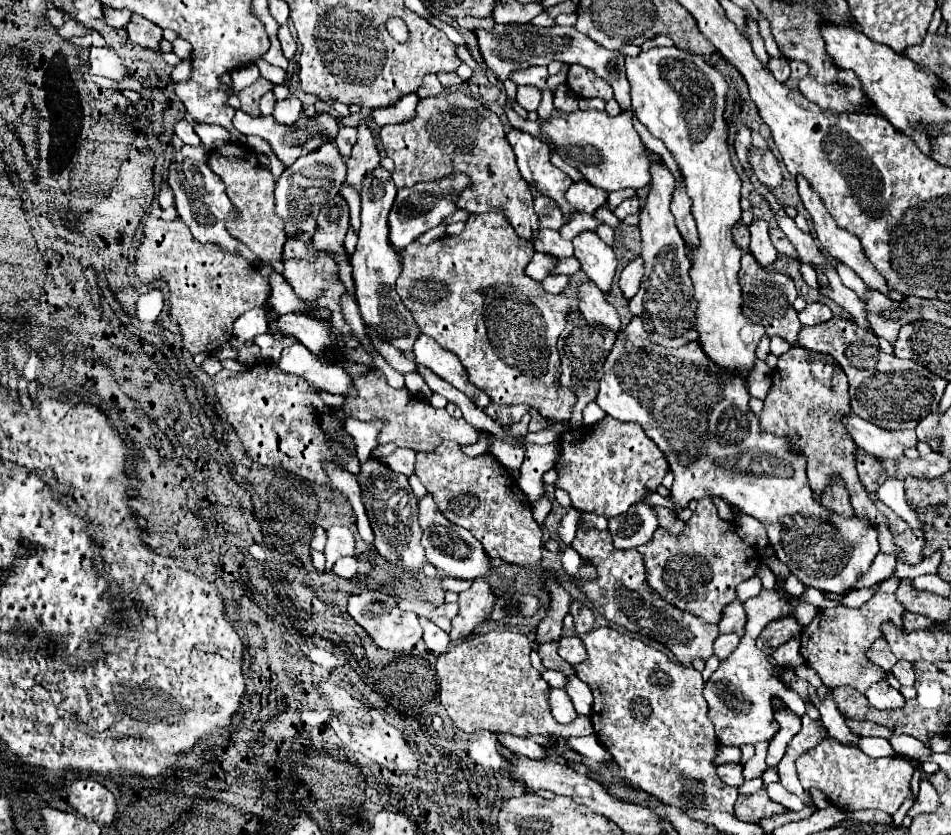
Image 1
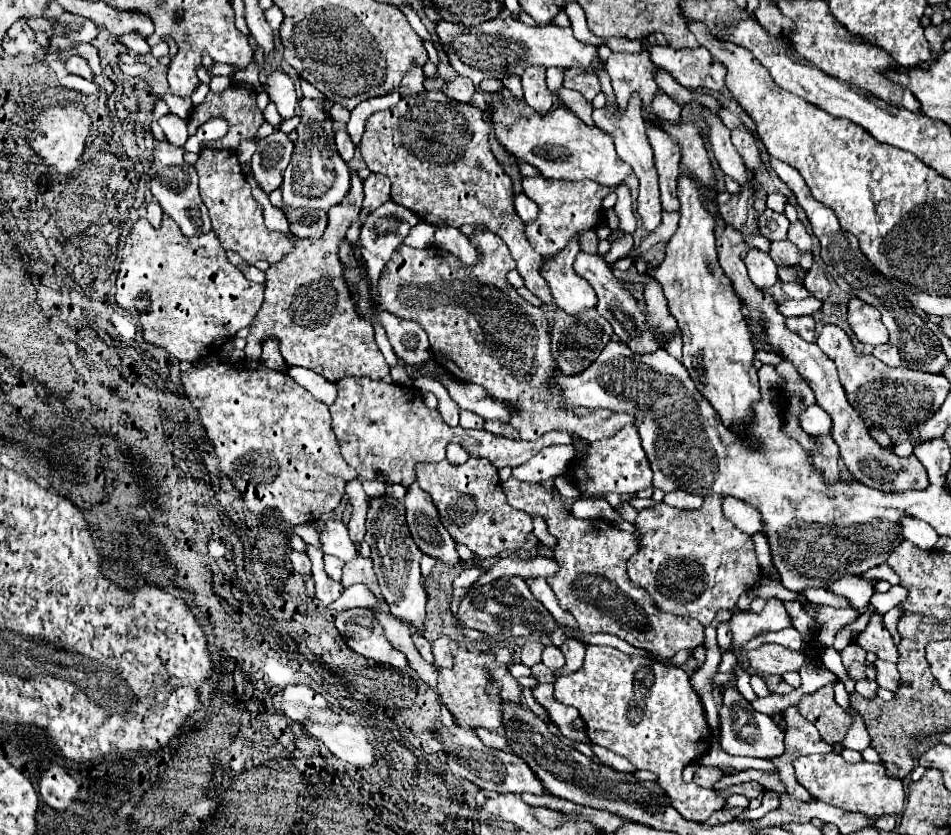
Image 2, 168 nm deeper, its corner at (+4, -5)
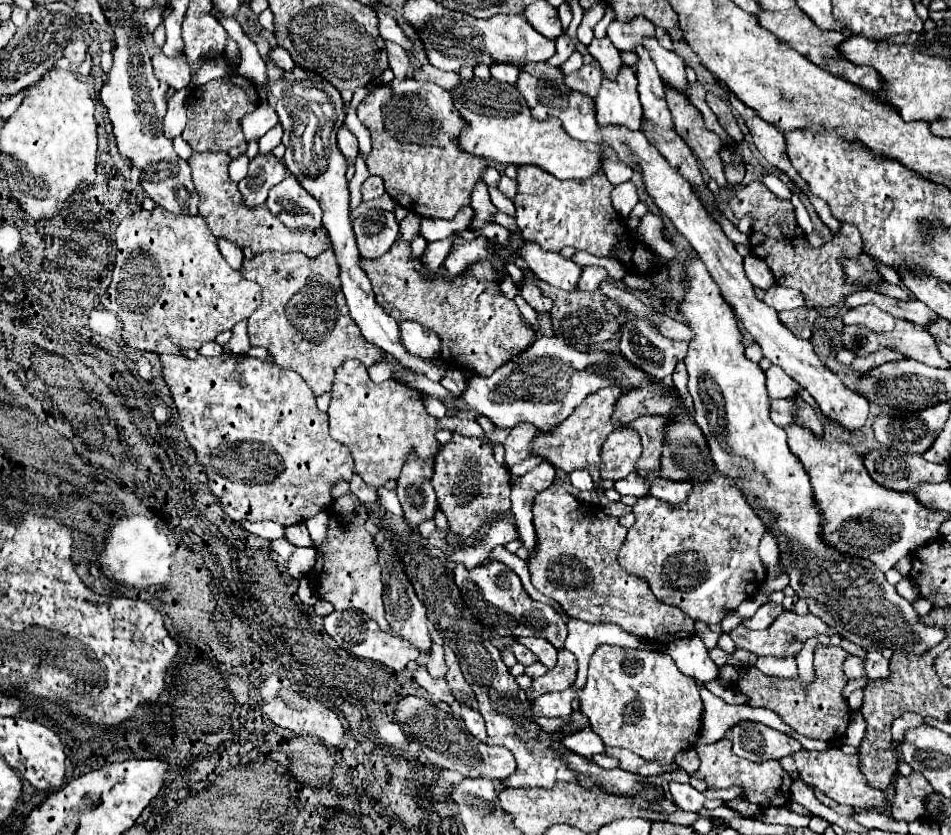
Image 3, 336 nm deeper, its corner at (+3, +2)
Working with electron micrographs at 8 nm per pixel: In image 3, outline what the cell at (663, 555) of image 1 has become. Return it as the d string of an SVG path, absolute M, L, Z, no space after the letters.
M713 476L707 480L707 484L693 484L687 504L679 508L673 508L653 496L639 498L633 506L633 514L635 524L629 528L627 540L619 552L621 568L629 574L645 578L651 586L651 592L661 602L681 608L693 620L719 624L725 618L727 608L737 608L763 584L767 572L757 554L757 546L765 528L743 498L743 492L725 476Z

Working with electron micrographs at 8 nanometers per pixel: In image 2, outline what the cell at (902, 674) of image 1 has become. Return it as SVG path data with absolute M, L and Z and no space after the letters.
M876 659L874 667L876 667L876 683L888 691L896 691L900 685L900 675L898 675L896 663L886 663L886 661Z

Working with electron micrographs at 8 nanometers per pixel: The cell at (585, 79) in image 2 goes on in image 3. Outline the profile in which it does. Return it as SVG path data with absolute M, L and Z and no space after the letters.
M581 66L577 72L565 76L565 84L571 88L571 90L577 90L577 92L583 92L591 98L597 96L599 92L599 86L601 86L601 72L595 70L593 66Z

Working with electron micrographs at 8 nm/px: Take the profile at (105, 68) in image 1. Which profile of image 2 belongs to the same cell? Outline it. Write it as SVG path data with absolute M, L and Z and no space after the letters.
M72 55L68 61L66 61L66 71L72 73L72 75L80 75L84 79L92 79L92 71L88 67L88 63L80 57L80 55Z

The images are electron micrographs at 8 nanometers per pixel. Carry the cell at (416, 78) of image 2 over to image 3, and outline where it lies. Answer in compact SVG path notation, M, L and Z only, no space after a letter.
M387 42L387 48L389 48L389 64L391 64L395 78L405 80L409 74L409 68L411 68L409 54L399 44L393 44L393 42Z

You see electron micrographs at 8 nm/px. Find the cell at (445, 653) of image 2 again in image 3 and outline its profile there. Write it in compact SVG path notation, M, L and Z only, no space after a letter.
M433 644L427 670L433 678L443 678L447 674L447 664L445 664L445 654L443 654L443 644Z

